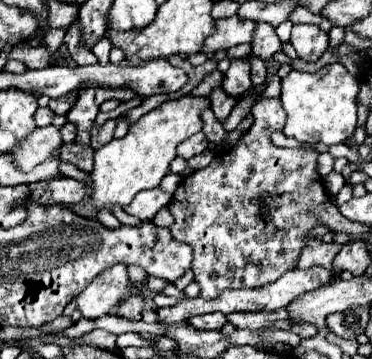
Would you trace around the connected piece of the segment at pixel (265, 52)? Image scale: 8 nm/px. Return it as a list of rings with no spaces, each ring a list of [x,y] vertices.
[[[257,23],[257,31],[253,31],[253,53],[261,59],[269,59],[277,51],[281,51],[281,41],[275,35],[275,29],[269,23]]]

